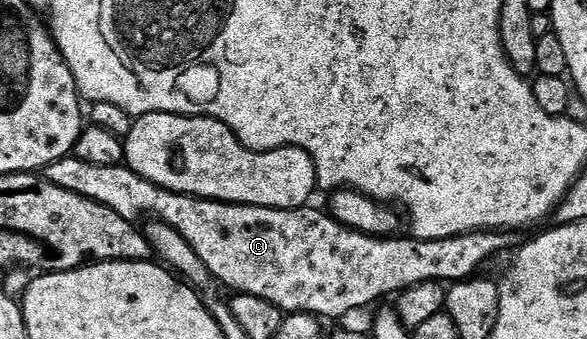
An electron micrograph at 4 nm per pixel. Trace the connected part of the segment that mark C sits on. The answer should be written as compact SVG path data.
M75 154L66 155L49 168L43 169L42 176L54 186L70 190L70 194L90 198L90 202L98 202L127 220L141 222L140 220L145 219L144 221L159 222L178 230L178 234L182 234L182 238L190 242L190 250L194 250L194 254L198 254L198 258L206 262L206 270L210 270L217 285L225 284L232 294L262 298L284 314L306 312L317 318L348 316L383 296L395 297L410 286L418 286L422 282L470 280L479 273L476 271L487 260L492 260L503 252L515 253L522 243L521 233L516 230L467 232L454 238L437 240L368 236L365 232L338 223L327 211L319 212L313 206L278 210L249 204L223 204L220 200L202 200L199 196L184 196L180 192L159 188L149 180L143 180L127 166L90 166L88 162L79 160Z

